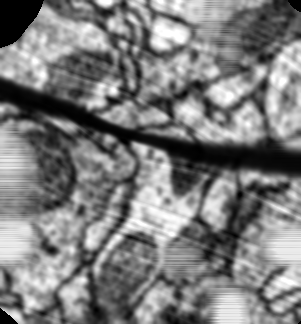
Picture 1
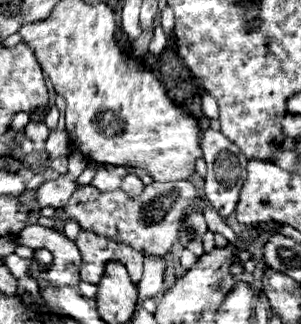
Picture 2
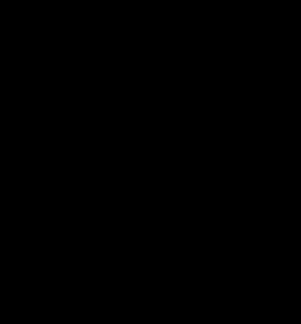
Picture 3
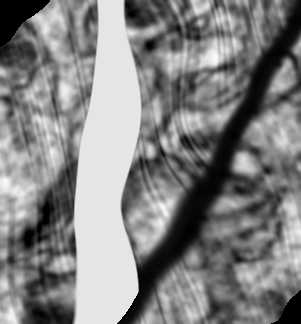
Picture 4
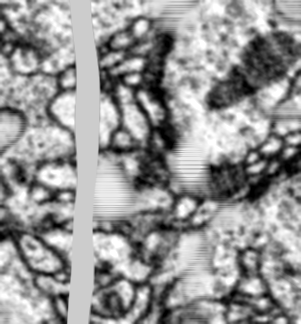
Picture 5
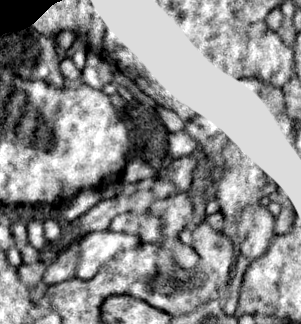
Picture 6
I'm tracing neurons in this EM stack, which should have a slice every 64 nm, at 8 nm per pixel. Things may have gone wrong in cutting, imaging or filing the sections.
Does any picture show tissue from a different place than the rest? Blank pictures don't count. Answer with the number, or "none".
1

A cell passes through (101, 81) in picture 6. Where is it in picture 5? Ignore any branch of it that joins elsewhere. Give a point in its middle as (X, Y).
(272, 147)

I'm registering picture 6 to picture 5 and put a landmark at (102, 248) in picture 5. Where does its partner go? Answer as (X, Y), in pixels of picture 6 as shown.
(239, 199)

